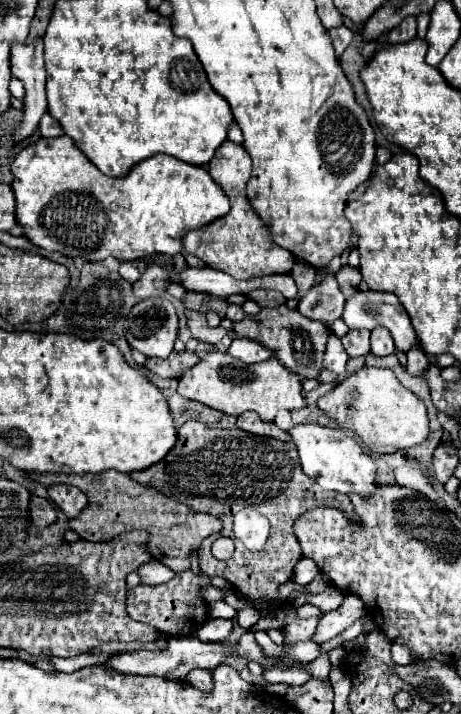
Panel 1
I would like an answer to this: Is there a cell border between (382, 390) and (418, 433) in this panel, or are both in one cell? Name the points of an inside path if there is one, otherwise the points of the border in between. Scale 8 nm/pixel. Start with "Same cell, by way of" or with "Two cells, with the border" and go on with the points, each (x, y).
Same cell, by way of (411, 426)

